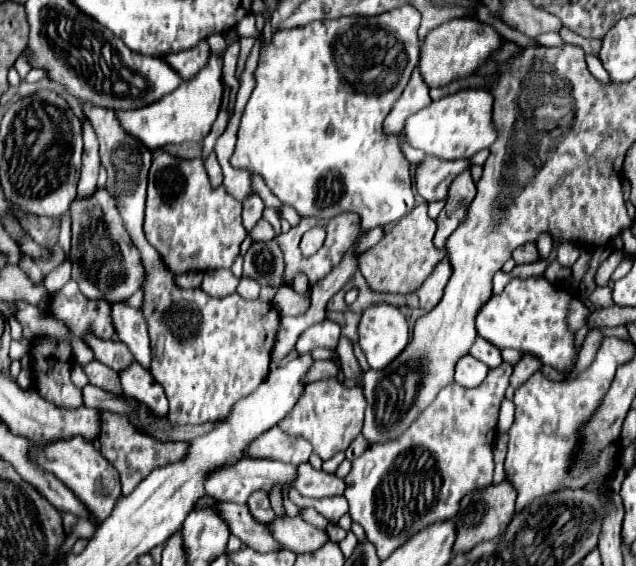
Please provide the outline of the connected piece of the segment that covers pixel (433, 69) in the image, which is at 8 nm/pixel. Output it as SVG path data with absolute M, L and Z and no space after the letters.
M471 16L453 18L437 26L435 30L431 30L431 34L427 34L427 38L423 40L421 52L419 52L417 70L429 88L439 88L439 86L449 84L455 78L471 76L501 46L503 46L503 38L499 36L499 32L493 26L481 24L479 20Z

